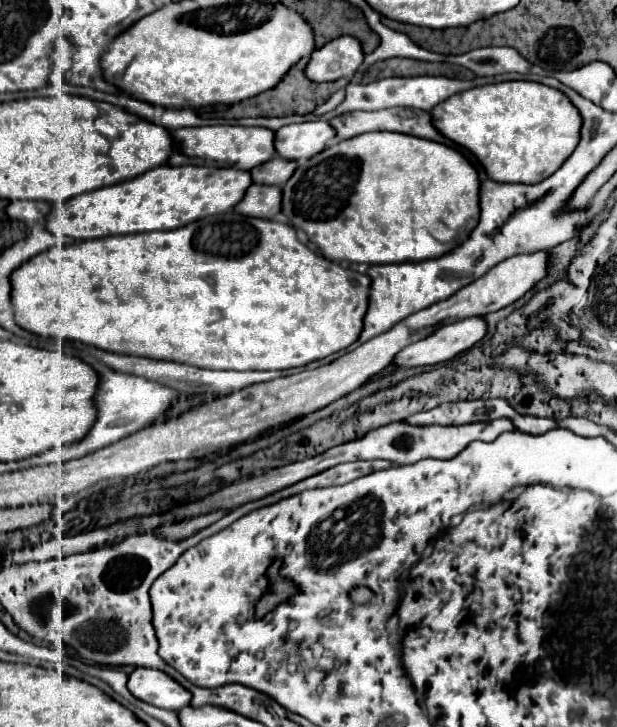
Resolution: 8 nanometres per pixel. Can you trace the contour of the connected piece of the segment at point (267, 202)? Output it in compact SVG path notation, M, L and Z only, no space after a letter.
M251 184L245 198L233 210L241 212L243 216L273 218L277 212L281 212L281 188Z

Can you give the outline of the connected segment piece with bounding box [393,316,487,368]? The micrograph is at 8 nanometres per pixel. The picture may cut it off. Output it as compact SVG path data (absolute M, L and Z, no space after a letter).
M471 316L453 324L437 328L421 342L405 346L393 360L401 368L429 366L455 358L457 354L473 348L487 334L487 320L483 316Z

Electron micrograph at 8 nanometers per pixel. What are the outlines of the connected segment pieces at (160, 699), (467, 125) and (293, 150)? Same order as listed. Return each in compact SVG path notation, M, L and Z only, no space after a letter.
M135 668L129 674L127 686L135 698L153 704L157 708L181 710L191 702L189 692L181 684L177 684L165 672L153 668Z
M511 80L459 92L431 110L433 124L449 140L471 150L495 182L537 184L573 154L581 140L581 114L559 90Z
M323 120L289 124L275 132L275 148L277 154L287 160L301 160L323 152L335 136L337 132L331 124Z

